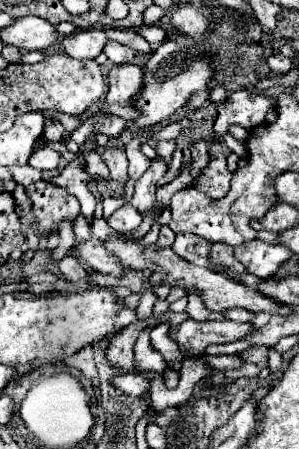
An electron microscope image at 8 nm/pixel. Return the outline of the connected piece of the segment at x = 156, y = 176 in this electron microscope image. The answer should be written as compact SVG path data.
M155 159L151 163L151 167L143 173L143 177L135 183L135 193L131 199L131 205L135 209L139 209L141 214L146 212L154 215L155 222L158 222L162 212L160 210L153 210L157 205L155 201L155 191L157 191L157 181L165 175L165 161L163 159Z

